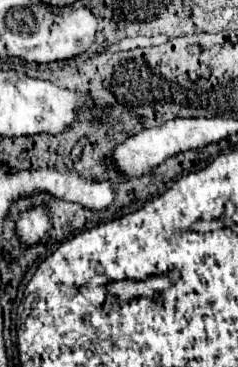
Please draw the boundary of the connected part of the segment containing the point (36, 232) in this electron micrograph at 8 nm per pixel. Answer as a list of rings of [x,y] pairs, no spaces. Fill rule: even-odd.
[[[43,208],[23,212],[17,220],[17,234],[25,246],[39,242],[51,228],[51,214]]]

